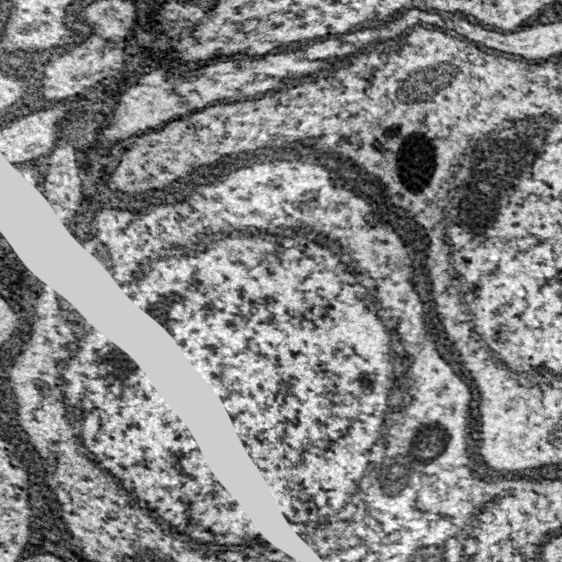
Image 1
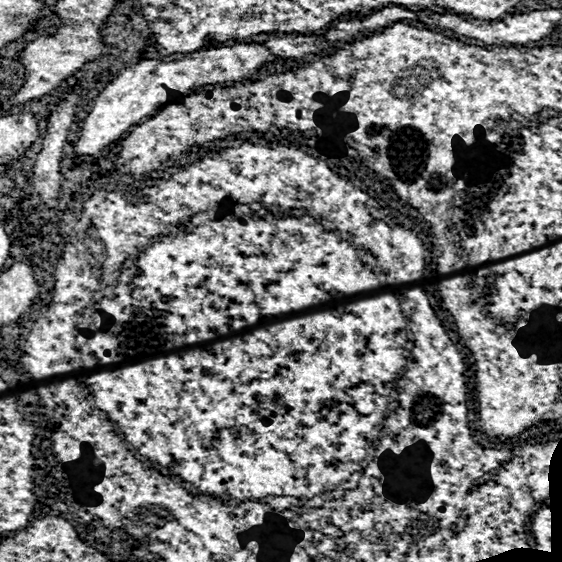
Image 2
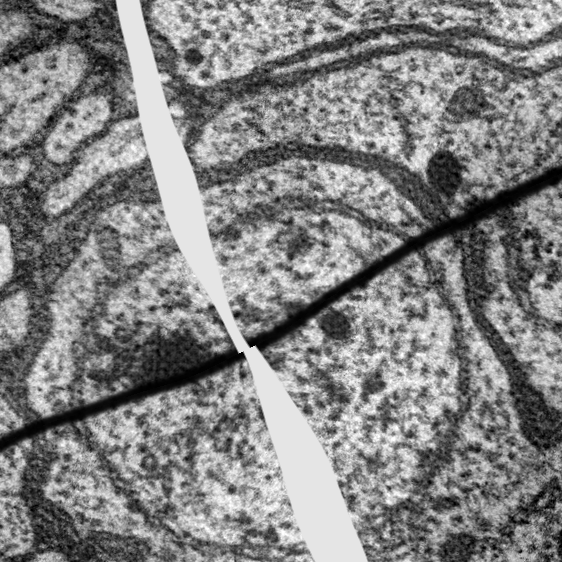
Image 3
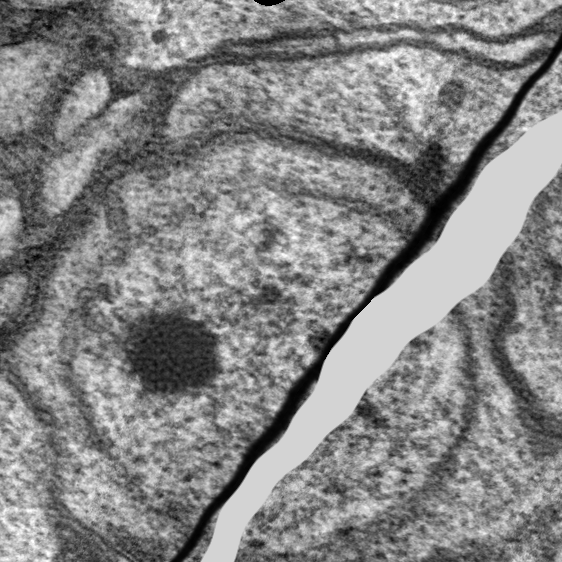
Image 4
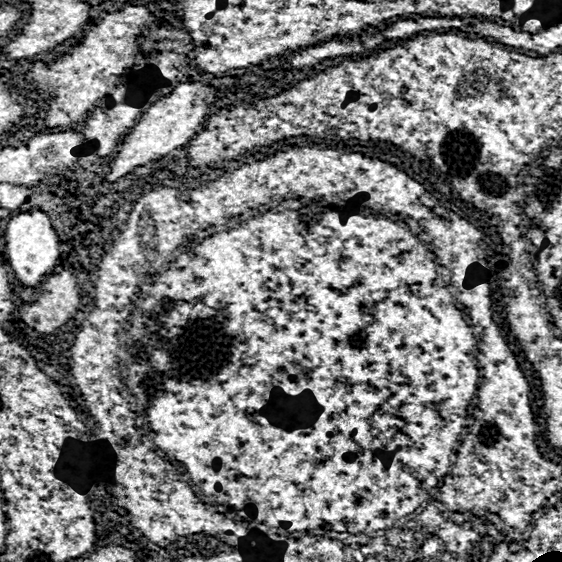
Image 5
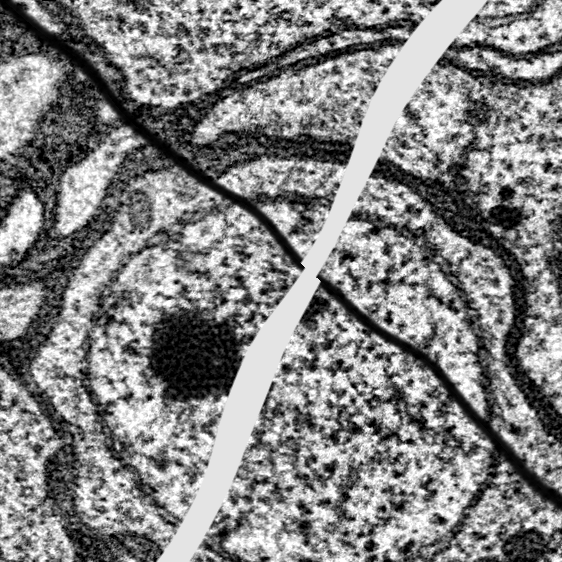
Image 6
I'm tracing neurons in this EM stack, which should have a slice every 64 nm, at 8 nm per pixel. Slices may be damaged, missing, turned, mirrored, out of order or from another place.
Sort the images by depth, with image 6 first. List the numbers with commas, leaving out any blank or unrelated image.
6, 4, 3, 5, 2, 1

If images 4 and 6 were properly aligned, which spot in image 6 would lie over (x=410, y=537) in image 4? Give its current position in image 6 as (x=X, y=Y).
(x=463, y=542)

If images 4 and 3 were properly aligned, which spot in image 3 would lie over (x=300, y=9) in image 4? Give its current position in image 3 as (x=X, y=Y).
(x=318, y=19)

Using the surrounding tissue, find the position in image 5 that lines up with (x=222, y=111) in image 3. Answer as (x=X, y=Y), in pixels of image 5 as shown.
(x=230, y=98)

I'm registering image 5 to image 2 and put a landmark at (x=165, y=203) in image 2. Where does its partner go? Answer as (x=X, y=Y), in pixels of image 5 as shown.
(x=220, y=213)

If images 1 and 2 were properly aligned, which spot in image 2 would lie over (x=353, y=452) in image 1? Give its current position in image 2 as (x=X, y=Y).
(x=355, y=412)

